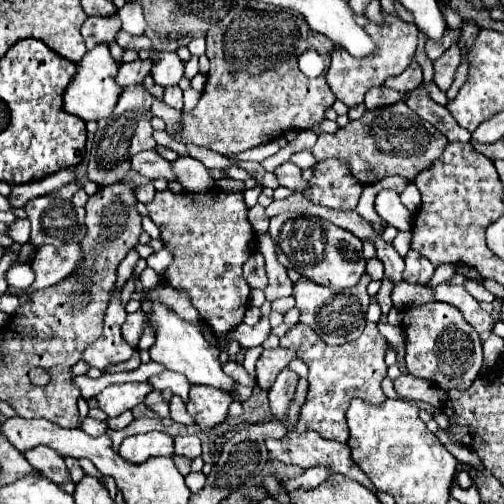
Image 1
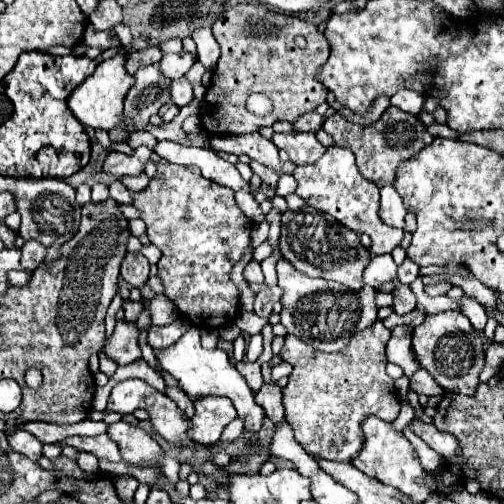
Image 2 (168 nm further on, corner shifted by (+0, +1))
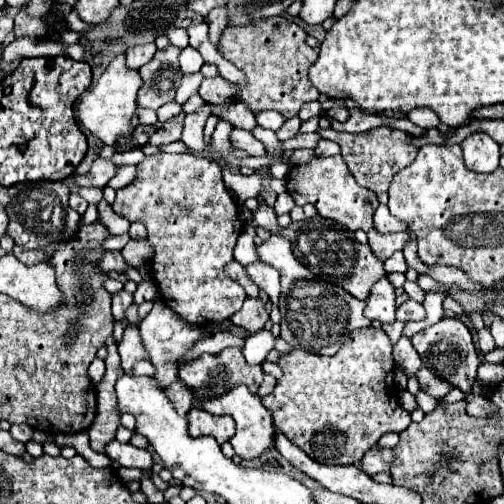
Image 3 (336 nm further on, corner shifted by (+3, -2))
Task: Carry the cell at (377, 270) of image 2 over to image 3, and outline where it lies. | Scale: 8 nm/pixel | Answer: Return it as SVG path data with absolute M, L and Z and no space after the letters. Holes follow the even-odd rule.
M388 277L376 281L372 285L372 291L366 299L366 309L364 309L364 315L368 319L378 319L380 323L394 323L394 311L396 311L396 305L394 305L394 287L392 283L388 281Z

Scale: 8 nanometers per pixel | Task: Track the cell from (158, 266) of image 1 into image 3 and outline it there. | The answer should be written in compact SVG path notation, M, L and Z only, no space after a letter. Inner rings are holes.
M132 239L132 241L122 249L122 255L124 255L124 259L126 259L128 265L140 267L140 265L144 265L144 263L148 263L148 261L152 259L152 245L148 245L146 239L144 239L144 241L134 241L134 239Z

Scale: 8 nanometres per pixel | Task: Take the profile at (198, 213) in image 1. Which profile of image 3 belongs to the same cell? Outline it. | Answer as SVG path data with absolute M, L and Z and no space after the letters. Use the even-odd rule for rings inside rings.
M158 153L136 165L136 183L118 189L112 209L130 223L140 221L148 229L154 247L150 273L160 287L164 303L192 325L222 323L244 303L244 289L228 279L224 267L234 259L234 245L244 229L238 203L226 189L220 167L214 161L190 153Z

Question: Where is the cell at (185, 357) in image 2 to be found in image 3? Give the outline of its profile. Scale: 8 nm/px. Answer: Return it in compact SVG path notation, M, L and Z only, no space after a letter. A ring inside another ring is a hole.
M244 385L232 387L232 391L226 391L224 395L216 395L216 397L210 397L210 399L198 399L198 395L196 395L196 401L200 403L200 407L202 407L204 411L208 411L208 413L212 413L212 415L230 415L230 417L236 421L236 433L234 433L234 437L230 439L230 443L232 443L232 447L234 447L234 451L236 451L238 457L242 457L242 459L260 457L266 449L274 447L274 423L272 423L272 413L262 405L262 401L260 401L256 395L252 395L252 393L248 391L248 387L244 387Z

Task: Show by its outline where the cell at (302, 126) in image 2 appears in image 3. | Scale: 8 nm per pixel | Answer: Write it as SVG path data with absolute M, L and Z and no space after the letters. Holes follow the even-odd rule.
M292 117L292 119L286 119L284 125L276 131L278 139L286 141L286 139L292 139L298 131L300 131L300 125L302 125L302 119L300 117Z

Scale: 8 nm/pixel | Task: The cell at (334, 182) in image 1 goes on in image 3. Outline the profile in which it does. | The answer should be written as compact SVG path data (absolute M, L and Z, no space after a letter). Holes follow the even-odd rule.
M334 155L334 157L326 157L326 159L314 157L306 165L290 167L290 173L286 177L286 187L288 187L288 193L292 195L296 205L312 203L322 217L338 221L340 225L346 225L350 231L362 229L368 235L368 243L370 243L372 253L376 253L380 261L386 261L394 251L402 249L404 243L408 241L406 233L382 235L382 233L378 233L374 229L372 215L374 215L374 211L378 207L378 199L376 199L376 195L372 191L360 187L356 183L356 179L352 179L352 173L346 167L342 155Z

